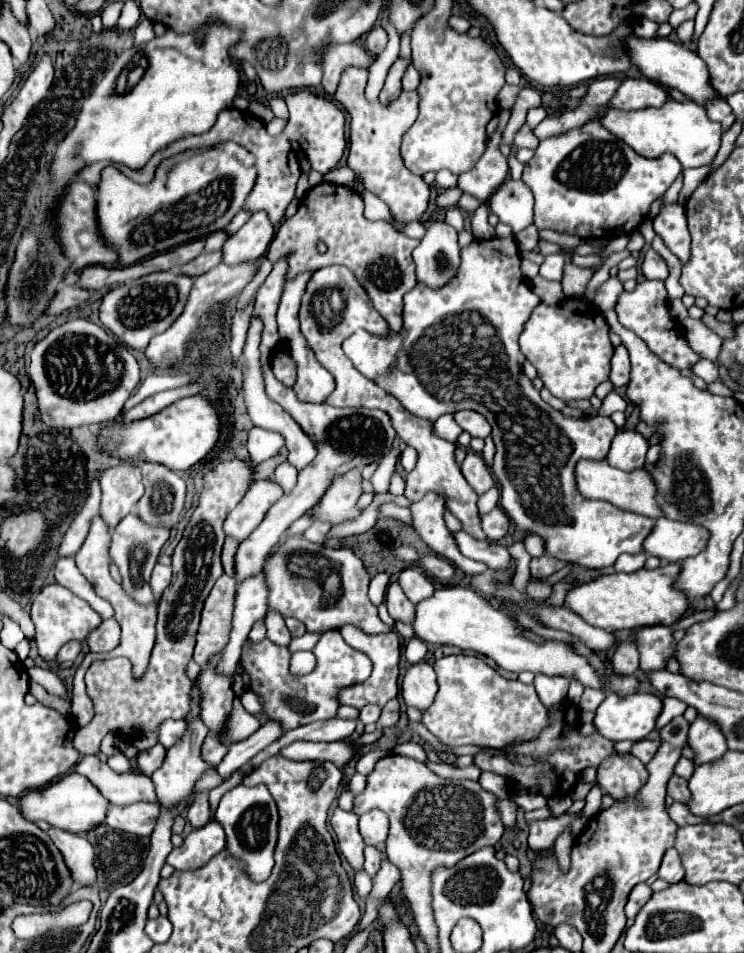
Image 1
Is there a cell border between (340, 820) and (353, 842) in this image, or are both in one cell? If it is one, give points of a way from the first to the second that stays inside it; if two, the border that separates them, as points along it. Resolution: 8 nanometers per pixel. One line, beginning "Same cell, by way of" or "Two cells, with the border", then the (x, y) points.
Same cell, by way of (344, 831)

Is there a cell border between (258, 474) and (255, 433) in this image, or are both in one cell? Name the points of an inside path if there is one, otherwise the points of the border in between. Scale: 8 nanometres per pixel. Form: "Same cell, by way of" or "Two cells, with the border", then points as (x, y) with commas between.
Two cells, with the border (254, 464), (260, 464), (264, 461), (267, 461), (268, 459), (271, 459), (273, 456), (277, 455), (279, 450), (284, 445)

